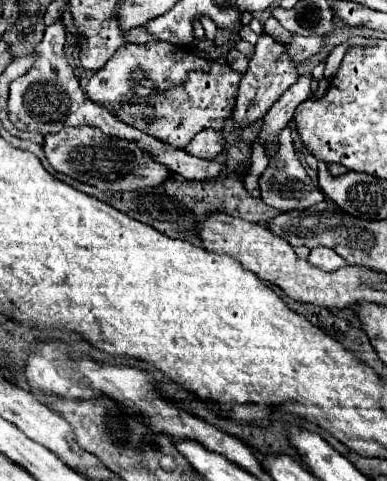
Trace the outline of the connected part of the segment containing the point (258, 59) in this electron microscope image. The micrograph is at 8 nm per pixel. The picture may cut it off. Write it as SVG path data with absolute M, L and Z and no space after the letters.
M251 17L249 21L249 27L261 35L261 39L257 41L255 45L255 55L249 59L249 67L247 71L243 73L241 77L241 83L239 83L239 95L237 95L237 105L235 105L235 111L233 111L233 119L235 119L235 125L243 127L243 125L249 125L261 117L265 117L265 113L271 109L271 105L283 95L285 89L289 89L295 79L299 77L297 73L297 67L295 63L291 61L289 53L283 44L276 42L269 35L263 35L261 31L261 25L257 19Z

